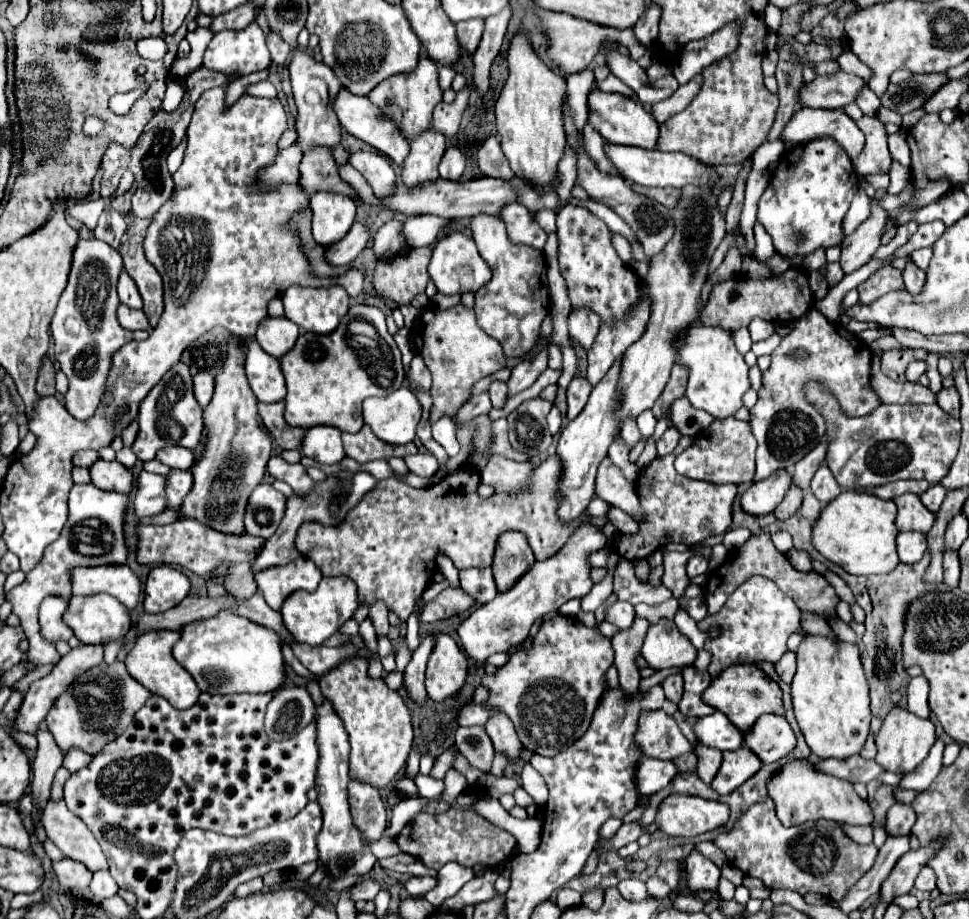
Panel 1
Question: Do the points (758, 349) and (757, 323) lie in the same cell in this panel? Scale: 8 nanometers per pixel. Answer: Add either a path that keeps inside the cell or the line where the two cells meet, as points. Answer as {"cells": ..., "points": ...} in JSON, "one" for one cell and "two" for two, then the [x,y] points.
{"cells":"two","points":[[753,343],[766,340],[766,338],[770,338],[770,336],[772,336],[772,334],[775,333]]}

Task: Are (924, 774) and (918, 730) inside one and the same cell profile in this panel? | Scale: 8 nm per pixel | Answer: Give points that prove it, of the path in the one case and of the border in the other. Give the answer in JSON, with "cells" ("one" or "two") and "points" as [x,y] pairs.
{"cells":"two","points":[[904,777],[911,774],[924,761],[937,738]]}

